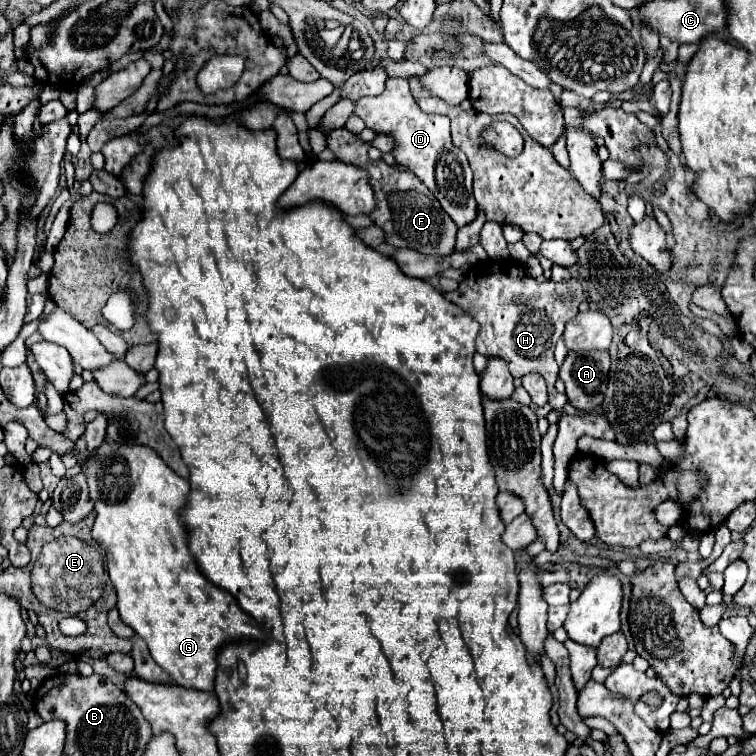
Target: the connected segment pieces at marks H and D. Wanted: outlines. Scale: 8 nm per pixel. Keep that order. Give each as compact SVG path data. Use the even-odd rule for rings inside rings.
M510 257L504 261L486 259L474 265L456 291L444 293L446 299L460 305L466 313L470 313L480 323L480 335L476 339L476 349L484 357L500 357L506 361L510 373L514 377L522 377L524 373L540 373L548 385L548 403L562 413L566 403L566 395L554 389L554 381L558 379L558 363L554 359L554 345L564 333L564 325L578 313L578 305L586 301L584 289L580 281L570 279L566 283L544 281L538 283L534 277L524 275L520 279L520 263ZM556 291L566 291L566 299L560 299ZM526 295L530 303L514 305L514 299Z
M388 79L386 89L376 97L362 97L356 101L354 115L358 115L368 129L390 135L394 139L394 161L412 171L440 201L442 209L458 227L476 217L476 199L472 193L472 169L466 155L452 143L448 117L420 111L408 91L406 79Z

